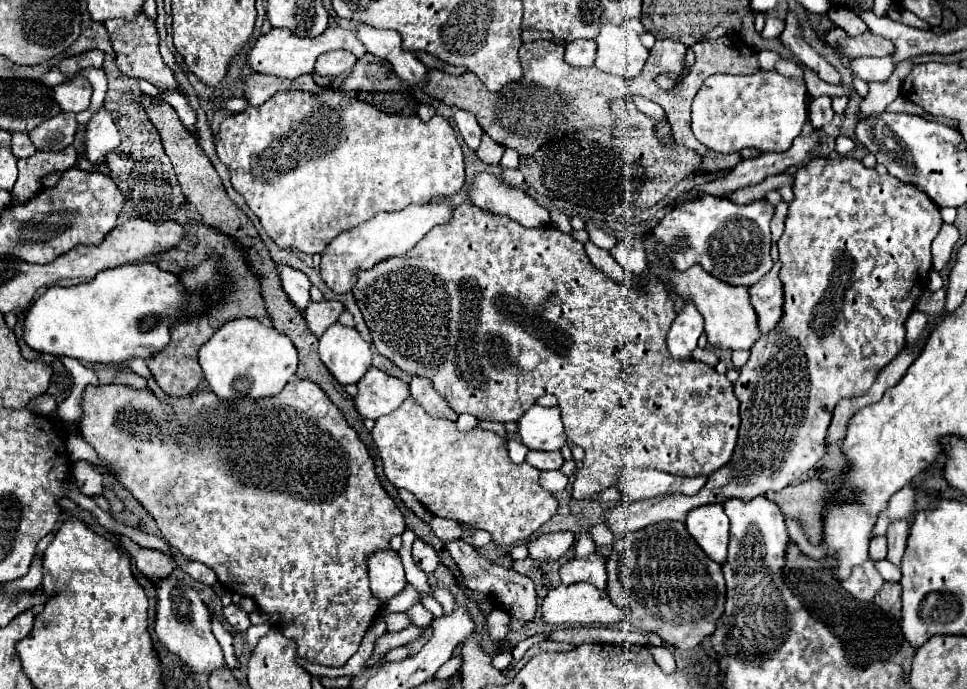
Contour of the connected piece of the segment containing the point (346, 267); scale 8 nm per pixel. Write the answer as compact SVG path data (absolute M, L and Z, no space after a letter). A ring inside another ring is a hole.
M436 200L428 204L414 204L400 212L378 212L372 220L362 222L360 226L342 232L336 236L326 250L322 252L322 264L320 264L320 276L322 280L336 292L344 294L350 292L356 284L358 270L366 270L368 266L374 266L376 262L382 262L390 256L404 256L408 250L412 250L434 226L448 224L452 220L454 206L446 200Z

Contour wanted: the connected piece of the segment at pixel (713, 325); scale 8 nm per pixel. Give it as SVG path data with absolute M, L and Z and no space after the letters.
M670 266L668 272L670 280L674 282L674 292L682 300L694 300L700 314L706 320L706 336L714 348L728 348L728 350L748 350L756 340L762 338L756 312L750 302L750 292L744 286L728 286L726 282L716 280L700 266L692 266L686 272L678 272Z

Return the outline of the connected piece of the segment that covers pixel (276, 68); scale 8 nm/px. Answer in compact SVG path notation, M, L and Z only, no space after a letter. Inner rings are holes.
M330 26L328 30L324 30L320 36L316 38L308 38L308 36L298 36L288 28L272 28L266 34L260 34L260 38L256 42L252 42L250 50L246 50L246 62L252 70L262 72L262 74L270 74L270 76L278 76L278 78L298 78L302 74L310 74L314 68L314 62L320 54L330 52L330 50L350 50L356 54L356 58L362 58L366 54L364 44L356 38L356 34L352 30L340 28L340 26Z

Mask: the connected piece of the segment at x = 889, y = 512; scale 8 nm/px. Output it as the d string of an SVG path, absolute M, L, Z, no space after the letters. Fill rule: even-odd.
M904 486L898 494L894 494L886 506L886 510L882 510L878 514L878 520L872 528L872 538L874 536L884 536L886 528L890 522L900 520L900 518L908 518L914 506L914 488L912 486Z

